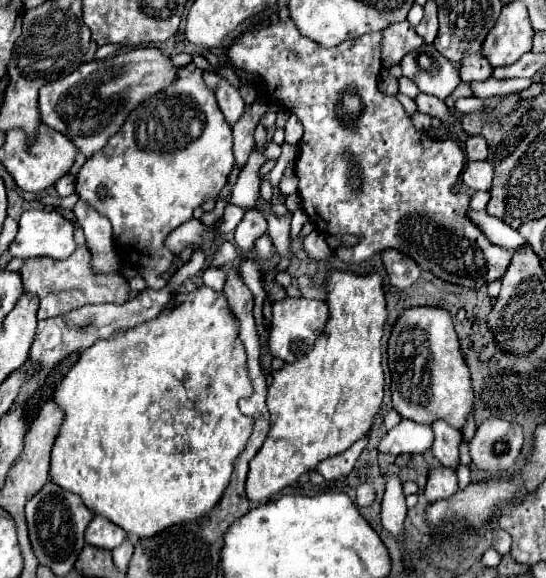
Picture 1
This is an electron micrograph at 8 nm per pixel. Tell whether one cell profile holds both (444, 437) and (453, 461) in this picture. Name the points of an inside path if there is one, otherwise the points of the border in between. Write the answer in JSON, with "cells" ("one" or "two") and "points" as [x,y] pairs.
{"cells":"one","points":[[451,446]]}

